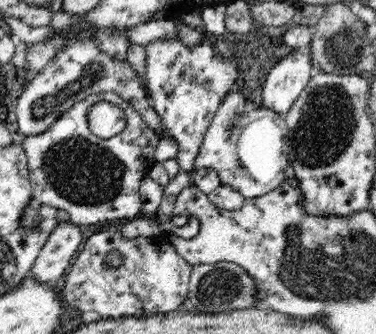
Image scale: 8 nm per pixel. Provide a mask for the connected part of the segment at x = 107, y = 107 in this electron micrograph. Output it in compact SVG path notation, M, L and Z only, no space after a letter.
M98 101L88 111L90 132L100 139L110 139L124 131L127 124L126 111L109 101Z

